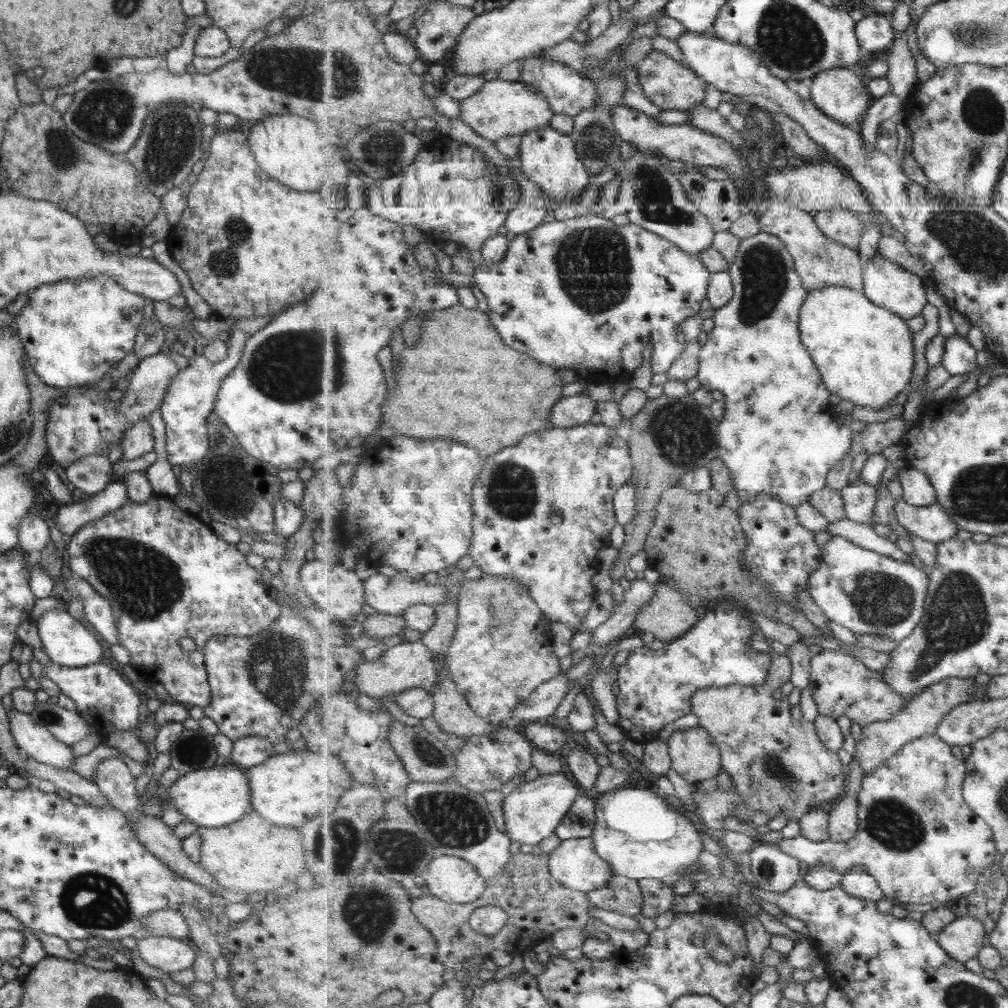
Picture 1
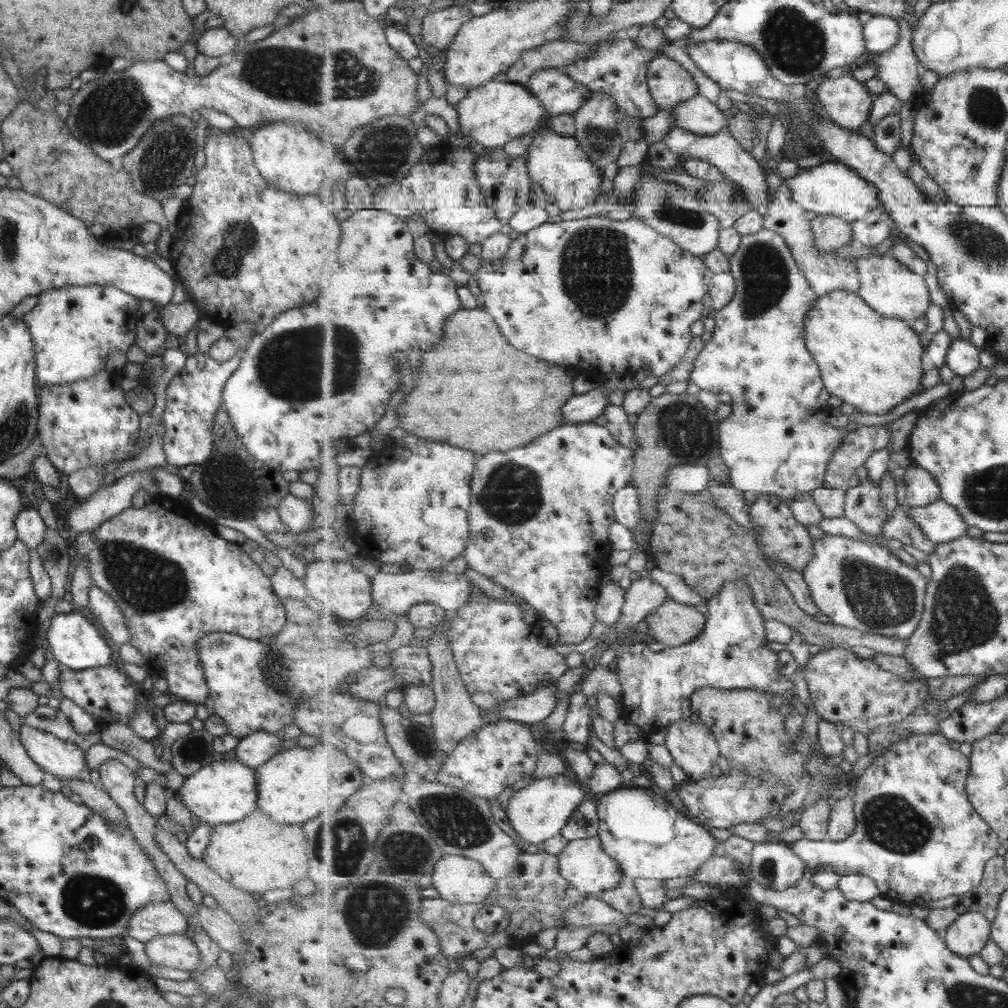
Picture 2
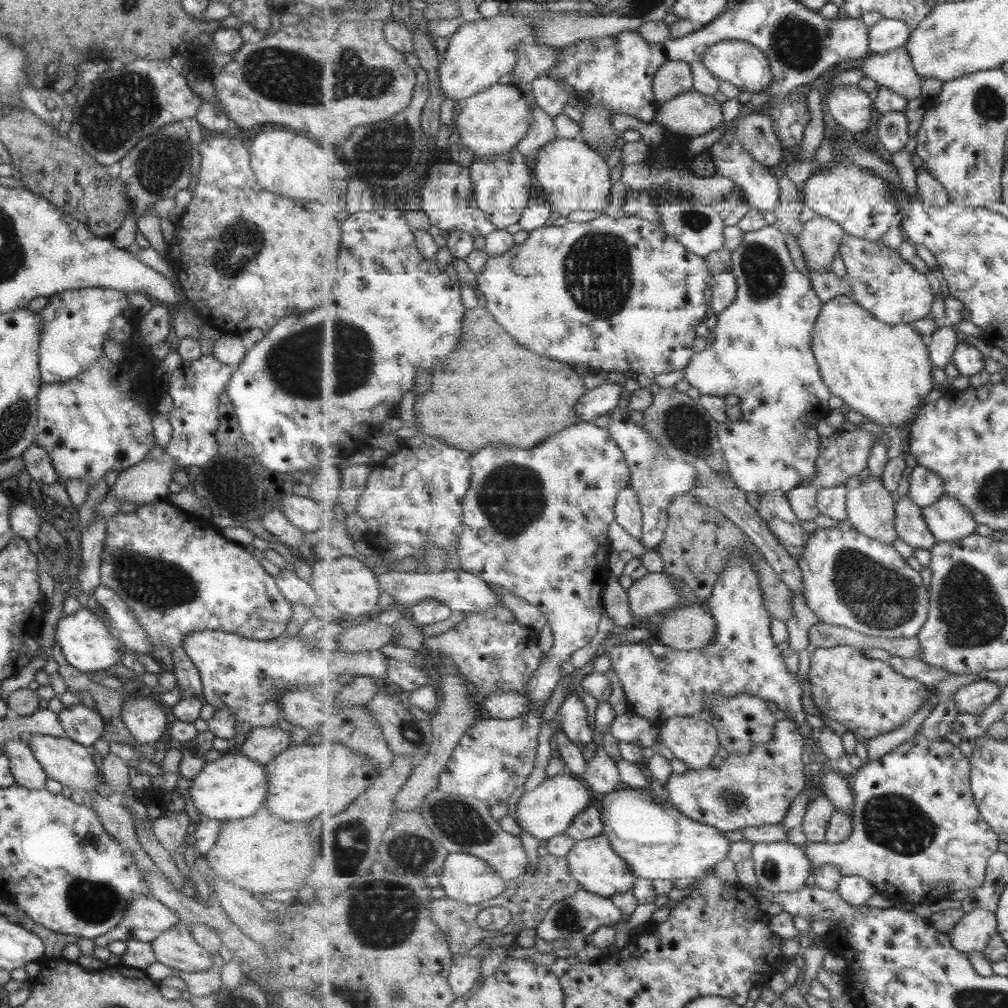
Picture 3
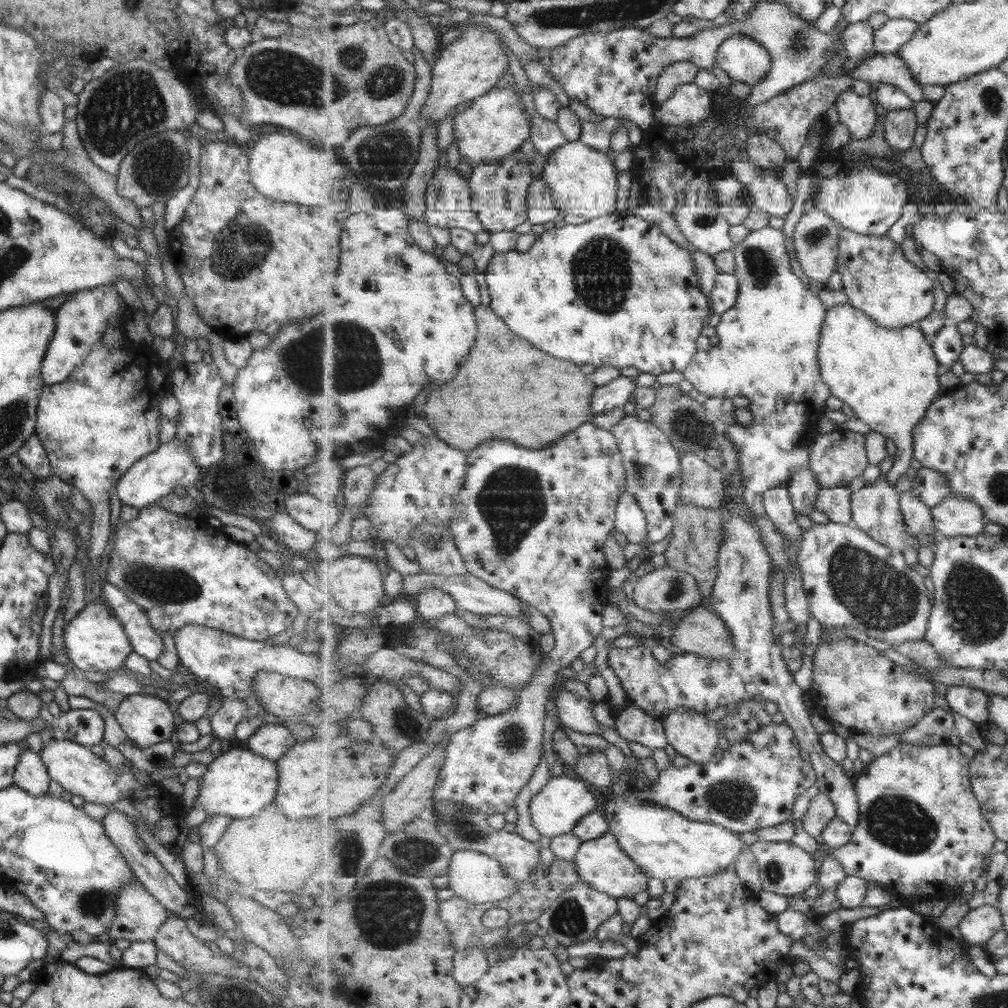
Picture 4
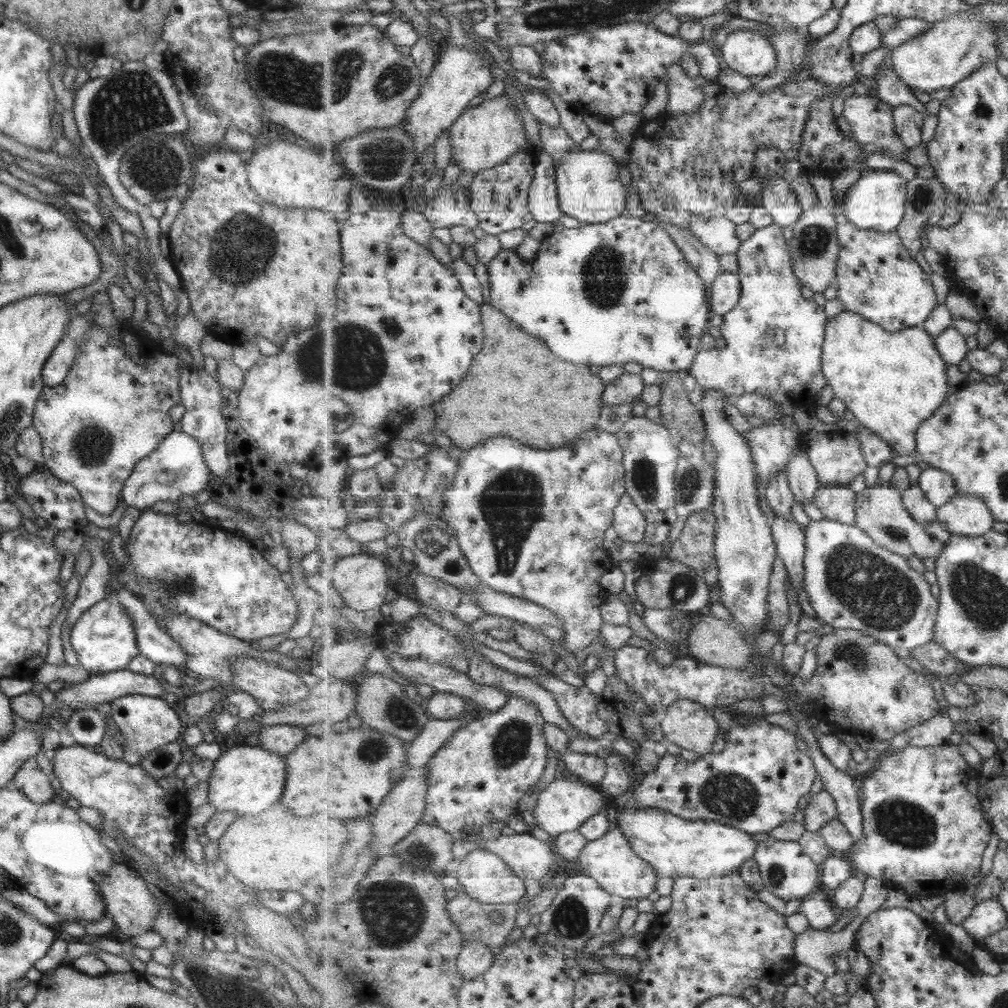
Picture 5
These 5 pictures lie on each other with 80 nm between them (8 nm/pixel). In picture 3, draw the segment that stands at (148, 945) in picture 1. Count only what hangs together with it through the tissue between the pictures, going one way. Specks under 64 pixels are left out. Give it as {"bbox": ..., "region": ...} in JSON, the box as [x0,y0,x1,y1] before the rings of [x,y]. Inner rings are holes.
{"bbox":[149,922,211,972],"region":[[[178,922],[149,943],[154,961],[180,972],[205,972],[211,968],[211,954],[197,945],[190,926]]]}

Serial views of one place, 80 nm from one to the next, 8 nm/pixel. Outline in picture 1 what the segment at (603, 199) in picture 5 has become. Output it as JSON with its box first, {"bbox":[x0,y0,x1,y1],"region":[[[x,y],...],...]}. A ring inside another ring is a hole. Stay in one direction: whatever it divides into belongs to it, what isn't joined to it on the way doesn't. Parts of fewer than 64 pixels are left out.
{"bbox":[517,124,592,206],"region":[[[550,124],[522,135],[520,154],[517,161],[522,165],[524,175],[541,188],[554,206],[573,206],[589,186],[592,173],[580,159],[576,142],[570,135],[559,132]]]}

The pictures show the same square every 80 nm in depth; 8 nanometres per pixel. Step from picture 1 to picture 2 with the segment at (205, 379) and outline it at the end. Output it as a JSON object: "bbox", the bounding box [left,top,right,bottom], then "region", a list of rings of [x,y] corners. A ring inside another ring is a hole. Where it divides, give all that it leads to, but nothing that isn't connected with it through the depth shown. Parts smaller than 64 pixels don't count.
{"bbox":[161,347,242,471],"region":[[[237,347],[235,356],[223,363],[213,361],[205,353],[197,352],[194,355],[187,355],[183,369],[177,375],[173,376],[169,384],[167,384],[167,388],[165,389],[165,398],[167,400],[164,405],[163,417],[161,418],[165,429],[162,437],[162,450],[167,464],[185,471],[189,470],[187,468],[189,464],[201,464],[209,456],[212,448],[210,428],[213,422],[213,414],[221,406],[222,388],[225,382],[227,382],[227,378],[238,368],[240,359],[242,358],[239,351],[240,349]]]}

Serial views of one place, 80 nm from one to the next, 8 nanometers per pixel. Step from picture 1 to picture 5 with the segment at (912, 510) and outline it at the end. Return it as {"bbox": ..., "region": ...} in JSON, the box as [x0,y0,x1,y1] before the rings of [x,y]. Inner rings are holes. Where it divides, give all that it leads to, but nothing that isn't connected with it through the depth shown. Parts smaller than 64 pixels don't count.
{"bbox":[937,494,997,536],"region":[[[973,494],[955,495],[951,502],[938,507],[937,514],[953,535],[981,536],[997,521],[989,505]]]}

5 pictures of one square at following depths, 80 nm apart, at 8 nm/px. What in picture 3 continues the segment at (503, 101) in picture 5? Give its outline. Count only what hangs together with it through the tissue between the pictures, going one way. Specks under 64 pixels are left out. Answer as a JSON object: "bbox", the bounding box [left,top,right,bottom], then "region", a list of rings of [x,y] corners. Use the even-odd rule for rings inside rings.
{"bbox":[455,83,533,157],"region":[[[497,83],[484,88],[475,96],[463,100],[460,112],[455,115],[455,125],[460,134],[460,144],[477,157],[504,155],[513,151],[525,139],[529,126],[533,122],[533,112],[529,100],[514,84]]]}

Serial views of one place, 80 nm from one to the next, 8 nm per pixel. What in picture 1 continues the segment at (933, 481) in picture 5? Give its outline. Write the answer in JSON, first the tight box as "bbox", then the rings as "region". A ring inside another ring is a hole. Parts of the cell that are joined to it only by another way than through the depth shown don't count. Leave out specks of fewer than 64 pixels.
{"bbox":[899,468,937,507],"region":[[[902,468],[899,471],[900,482],[903,486],[904,501],[918,507],[931,506],[937,503],[937,489],[927,473],[919,468]]]}

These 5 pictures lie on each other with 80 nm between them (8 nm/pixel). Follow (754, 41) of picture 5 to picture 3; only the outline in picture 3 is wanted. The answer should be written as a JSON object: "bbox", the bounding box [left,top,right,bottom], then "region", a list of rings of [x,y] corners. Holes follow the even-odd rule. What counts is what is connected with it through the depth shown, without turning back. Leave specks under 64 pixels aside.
{"bbox":[702,40,773,95],"region":[[[724,40],[707,48],[702,56],[702,63],[719,80],[726,80],[743,92],[752,95],[763,95],[773,82],[772,64],[764,49],[744,40]]]}

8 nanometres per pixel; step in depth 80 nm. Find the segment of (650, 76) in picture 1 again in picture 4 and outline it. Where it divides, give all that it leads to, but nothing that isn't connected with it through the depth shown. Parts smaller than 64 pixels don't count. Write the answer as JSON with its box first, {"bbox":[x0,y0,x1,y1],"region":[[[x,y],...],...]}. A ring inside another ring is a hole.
{"bbox":[655,62,701,104],"region":[[[692,62],[673,63],[666,69],[661,69],[657,84],[655,84],[655,100],[659,104],[669,100],[675,94],[677,87],[686,82],[693,82],[701,69]]]}

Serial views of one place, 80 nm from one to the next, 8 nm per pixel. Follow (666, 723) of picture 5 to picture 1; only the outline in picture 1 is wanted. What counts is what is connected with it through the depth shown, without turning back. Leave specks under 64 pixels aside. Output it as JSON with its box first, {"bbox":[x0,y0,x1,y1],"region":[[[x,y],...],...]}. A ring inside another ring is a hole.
{"bbox":[667,724,722,784],"region":[[[700,724],[677,730],[667,740],[672,758],[672,769],[685,780],[700,784],[715,778],[722,768],[719,745]]]}

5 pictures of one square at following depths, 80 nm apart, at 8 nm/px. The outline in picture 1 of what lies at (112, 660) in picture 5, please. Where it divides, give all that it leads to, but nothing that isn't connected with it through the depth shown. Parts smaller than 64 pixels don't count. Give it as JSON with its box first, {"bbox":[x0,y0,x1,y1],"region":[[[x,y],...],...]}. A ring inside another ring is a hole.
{"bbox":[33,608,104,668],"region":[[[65,608],[47,610],[33,621],[35,628],[37,628],[37,636],[39,636],[42,650],[45,651],[51,662],[61,666],[79,668],[104,661],[97,639],[79,621],[75,621],[72,616],[69,616]]]}

